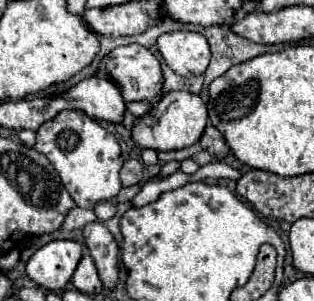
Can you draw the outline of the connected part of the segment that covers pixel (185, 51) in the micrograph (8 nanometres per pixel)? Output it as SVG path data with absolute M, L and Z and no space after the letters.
M170 32L158 38L164 62L180 76L200 76L210 64L208 40L198 32Z

